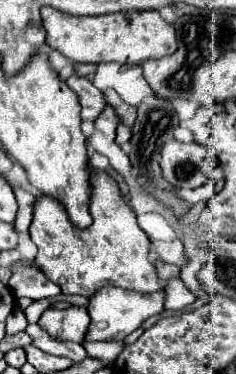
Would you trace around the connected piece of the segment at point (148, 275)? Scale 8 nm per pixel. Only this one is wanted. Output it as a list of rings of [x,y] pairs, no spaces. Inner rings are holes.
[[[93,171],[93,185],[91,185],[91,217],[93,223],[87,229],[75,229],[71,221],[67,221],[65,209],[53,197],[39,197],[33,211],[33,221],[29,225],[29,237],[37,245],[37,267],[45,273],[47,279],[61,287],[63,295],[81,295],[91,297],[105,285],[119,285],[123,289],[135,289],[141,293],[155,293],[165,289],[165,283],[157,277],[155,263],[149,259],[151,243],[143,229],[137,225],[137,217],[133,209],[123,201],[117,183],[105,171]]]

